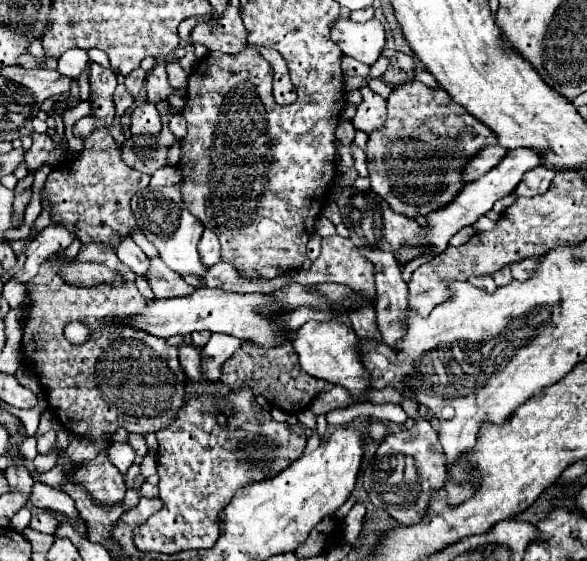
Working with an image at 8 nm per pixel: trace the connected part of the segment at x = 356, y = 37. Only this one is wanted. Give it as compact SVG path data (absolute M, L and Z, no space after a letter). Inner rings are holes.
M338 19L330 29L330 37L344 55L354 57L366 65L374 65L386 45L384 27L378 19L370 19L366 23Z

